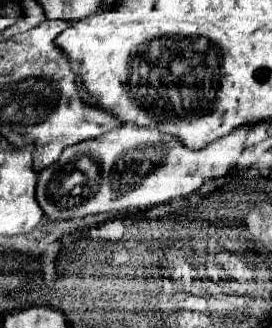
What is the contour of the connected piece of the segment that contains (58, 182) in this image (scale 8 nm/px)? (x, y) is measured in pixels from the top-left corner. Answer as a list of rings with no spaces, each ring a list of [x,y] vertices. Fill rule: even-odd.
[[[127,123],[115,127],[103,137],[63,149],[53,165],[39,171],[37,203],[49,221],[63,221],[121,209],[143,211],[177,197],[187,197],[207,179],[227,175],[235,169],[235,161],[247,149],[245,141],[253,129],[255,125],[241,125],[229,135],[195,151],[187,149],[177,137],[155,129],[155,125],[139,127]]]

